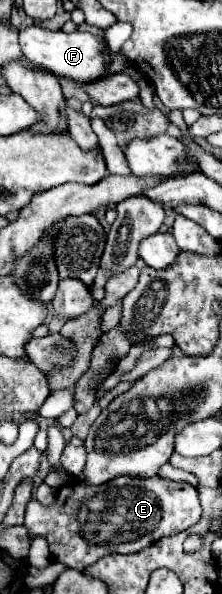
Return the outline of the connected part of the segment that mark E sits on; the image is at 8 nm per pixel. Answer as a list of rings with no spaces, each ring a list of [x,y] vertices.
[[[121,476],[99,486],[85,486],[81,482],[65,484],[63,488],[57,490],[57,498],[51,506],[43,506],[35,498],[31,498],[29,508],[25,510],[25,528],[31,538],[37,536],[47,538],[53,560],[63,562],[65,566],[75,570],[85,570],[87,566],[91,566],[93,562],[97,562],[107,554],[139,552],[163,536],[173,536],[193,526],[199,518],[201,518],[201,500],[191,484],[163,480],[159,476],[151,478]]]

